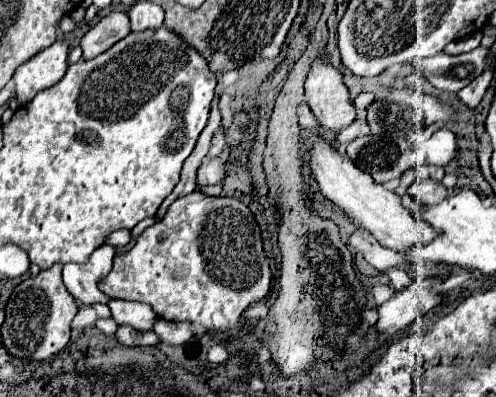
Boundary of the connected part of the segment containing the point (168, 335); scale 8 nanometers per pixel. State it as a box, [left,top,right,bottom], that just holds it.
[153,318,195,346]

